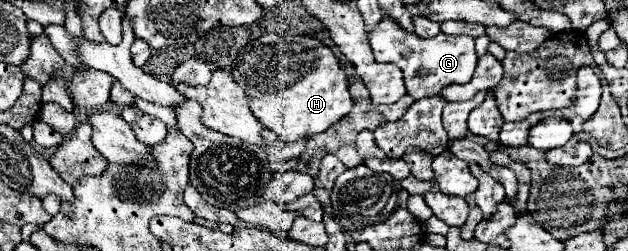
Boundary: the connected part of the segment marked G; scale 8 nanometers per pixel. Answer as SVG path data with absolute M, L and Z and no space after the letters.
M383 16L381 22L369 32L369 44L377 62L391 62L403 70L405 86L413 100L435 96L451 84L469 82L477 66L475 38L447 36L443 32L435 38L421 38L413 32L405 32L395 20L389 20L389 16Z

